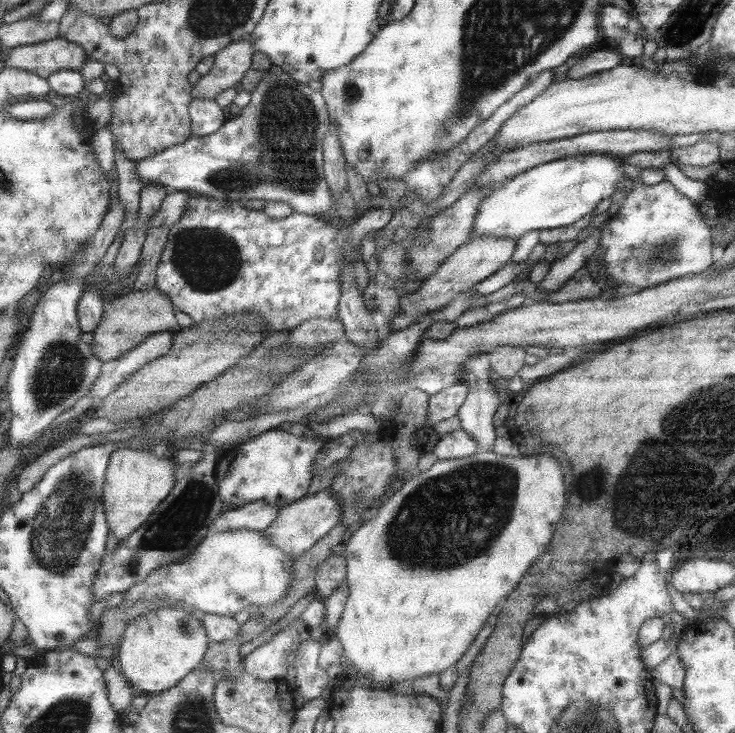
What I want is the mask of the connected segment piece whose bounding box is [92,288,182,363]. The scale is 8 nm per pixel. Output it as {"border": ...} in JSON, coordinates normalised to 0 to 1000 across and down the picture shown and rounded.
{"border":[[[215,393],[180,396],[177,400],[171,400],[169,404],[150,412],[144,419],[141,435],[139,435],[139,439],[128,453],[128,468],[125,468],[125,475],[128,475],[131,486],[133,486],[139,494],[146,495],[174,484],[174,480],[180,480],[180,477],[188,475],[192,469],[196,469],[204,458],[212,457],[215,453],[231,450],[231,453],[244,454],[248,447],[245,442],[242,442],[242,434],[239,434],[239,426],[237,426],[237,423],[239,423],[238,415],[231,409],[231,404],[223,401],[223,398]]]}

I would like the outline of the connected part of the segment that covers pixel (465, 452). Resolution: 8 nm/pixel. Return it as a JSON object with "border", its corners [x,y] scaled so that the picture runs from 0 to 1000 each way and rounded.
{"border":[[[624,585],[600,595],[589,617],[596,628],[619,628],[637,625],[650,614],[650,604],[631,587]]]}

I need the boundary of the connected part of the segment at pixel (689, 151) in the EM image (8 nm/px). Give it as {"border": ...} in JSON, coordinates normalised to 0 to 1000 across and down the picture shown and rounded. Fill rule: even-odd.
{"border":[[[956,190],[944,198],[914,202],[912,217],[921,226],[959,228],[978,218],[978,198]]]}

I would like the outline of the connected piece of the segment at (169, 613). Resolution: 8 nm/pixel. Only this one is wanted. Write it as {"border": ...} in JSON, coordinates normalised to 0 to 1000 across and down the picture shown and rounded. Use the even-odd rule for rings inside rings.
{"border":[[[218,829],[177,850],[162,884],[165,914],[189,945],[219,945],[261,920],[278,903],[288,876],[275,843],[253,831]]]}

